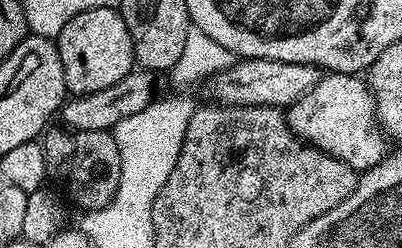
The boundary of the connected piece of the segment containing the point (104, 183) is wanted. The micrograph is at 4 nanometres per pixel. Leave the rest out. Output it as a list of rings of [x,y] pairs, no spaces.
[[[55,128],[49,129],[47,133],[43,135],[42,145],[44,147],[44,155],[46,156],[46,172],[48,173],[48,178],[51,181],[56,181],[62,189],[68,193],[68,198],[76,206],[81,206],[81,211],[91,212],[93,210],[101,210],[106,208],[106,204],[110,204],[114,200],[114,196],[118,192],[118,184],[120,183],[120,153],[116,147],[116,139],[113,137],[109,131],[106,130],[69,130],[67,128],[59,128],[60,130],[55,130]]]

